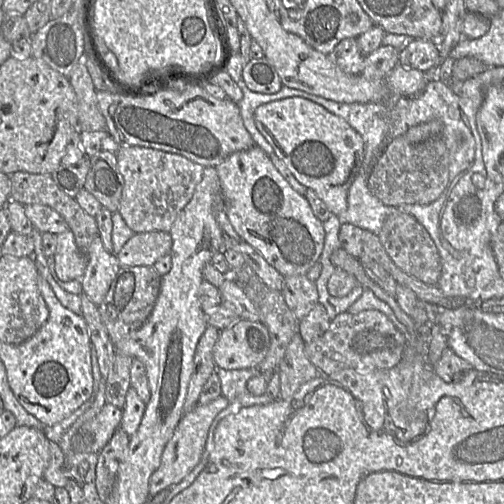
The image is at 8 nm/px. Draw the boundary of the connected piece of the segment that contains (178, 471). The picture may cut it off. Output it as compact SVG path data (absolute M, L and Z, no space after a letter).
M219 396L207 404L197 404L184 413L172 437L165 445L161 463L150 478L149 496L154 497L161 491L178 484L199 463L206 444L209 428L218 413L225 409L230 402L224 396Z

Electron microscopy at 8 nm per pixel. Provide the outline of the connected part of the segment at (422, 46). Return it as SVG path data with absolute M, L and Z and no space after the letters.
M414 38L400 49L398 65L425 72L440 62L441 55L436 40Z

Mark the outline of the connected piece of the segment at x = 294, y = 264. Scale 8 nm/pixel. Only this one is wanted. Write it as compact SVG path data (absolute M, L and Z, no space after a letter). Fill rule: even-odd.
M257 145L227 156L216 166L226 213L238 236L251 245L283 277L307 274L324 247L323 222L313 213L305 196L296 192L279 173L265 151Z

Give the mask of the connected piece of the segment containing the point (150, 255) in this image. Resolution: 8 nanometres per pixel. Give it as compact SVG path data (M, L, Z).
M169 232L134 233L116 257L120 267L153 266L161 257L170 254L171 247Z

